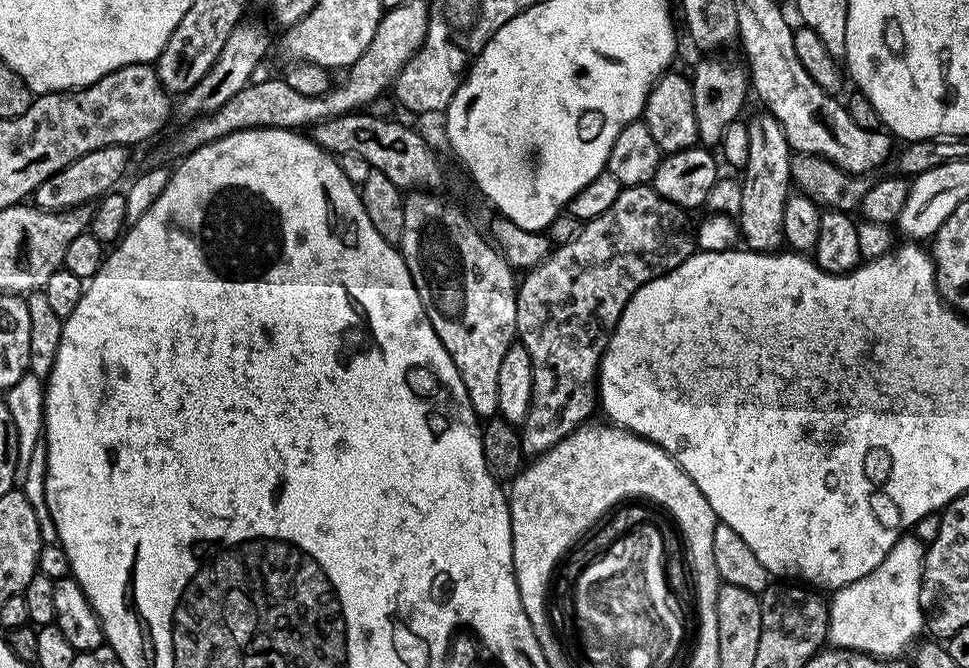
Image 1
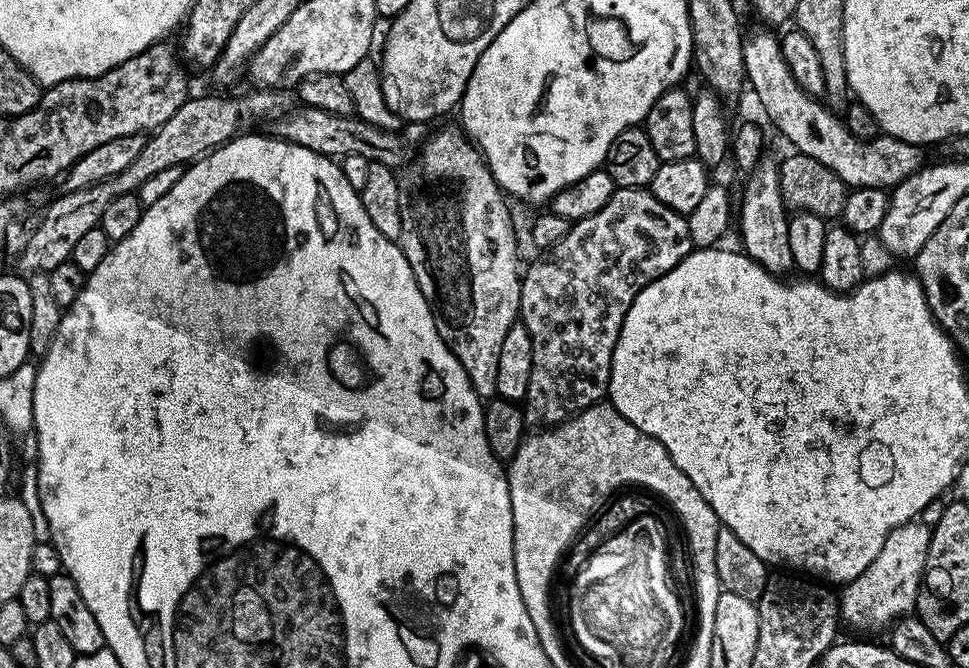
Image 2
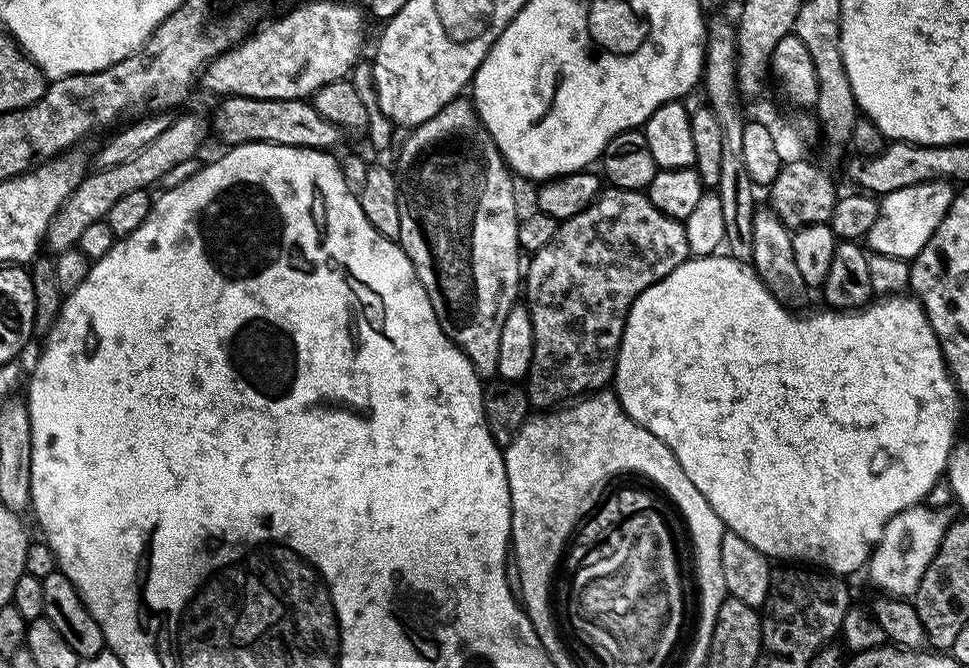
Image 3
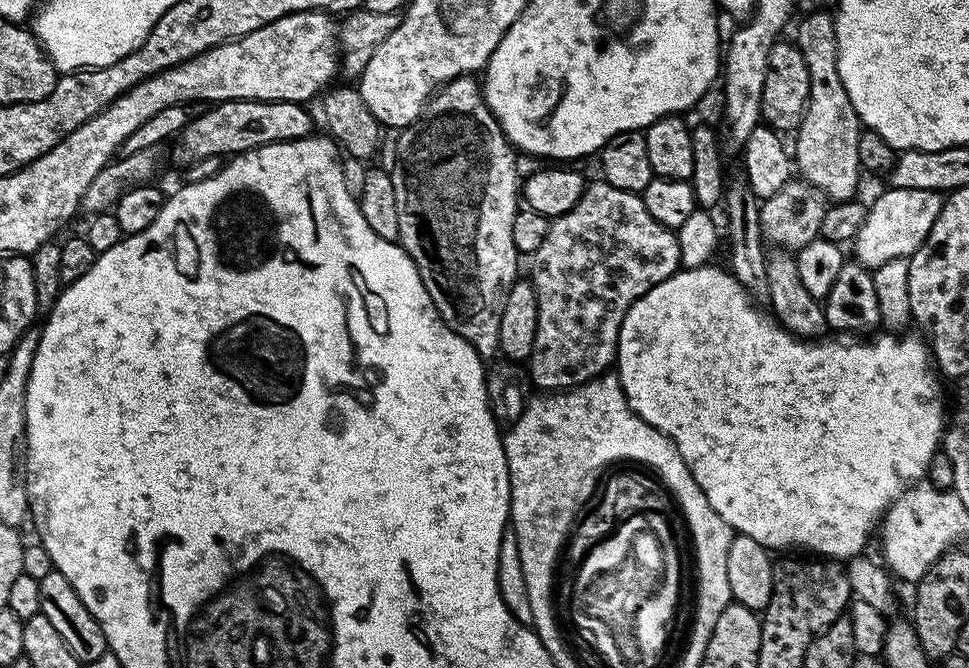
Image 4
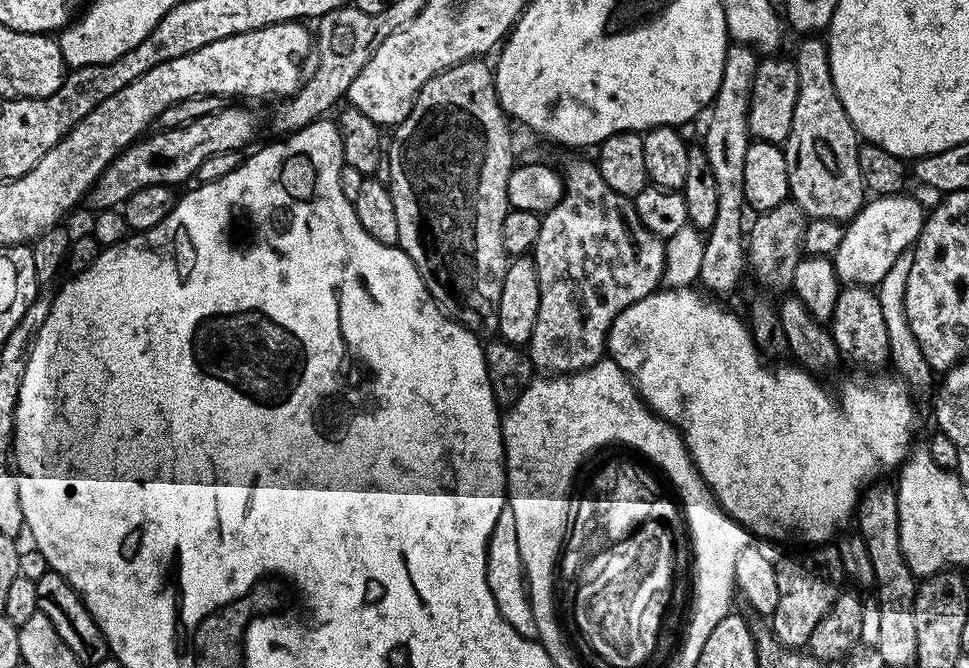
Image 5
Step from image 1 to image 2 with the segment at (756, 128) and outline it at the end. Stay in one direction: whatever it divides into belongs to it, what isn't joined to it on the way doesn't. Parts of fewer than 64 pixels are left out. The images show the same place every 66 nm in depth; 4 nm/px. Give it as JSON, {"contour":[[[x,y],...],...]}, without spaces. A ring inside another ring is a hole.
{"contour":[[[769,158],[761,159],[755,168],[747,173],[748,181],[744,184],[744,198],[738,202],[738,224],[740,220],[740,240],[742,251],[745,256],[749,256],[754,262],[758,262],[767,272],[774,276],[783,277],[784,272],[793,271],[794,254],[790,254],[790,234],[788,233],[789,209],[784,206],[782,190],[780,189],[780,169],[777,161]]]}

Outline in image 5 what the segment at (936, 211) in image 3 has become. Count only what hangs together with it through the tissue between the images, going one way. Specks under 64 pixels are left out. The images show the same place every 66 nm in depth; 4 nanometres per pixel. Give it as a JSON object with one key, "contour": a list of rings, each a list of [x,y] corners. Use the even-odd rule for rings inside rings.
{"contour":[[[909,194],[869,199],[854,219],[847,221],[844,237],[834,254],[836,272],[845,285],[875,286],[886,278],[898,254],[909,251],[924,229],[926,208]]]}

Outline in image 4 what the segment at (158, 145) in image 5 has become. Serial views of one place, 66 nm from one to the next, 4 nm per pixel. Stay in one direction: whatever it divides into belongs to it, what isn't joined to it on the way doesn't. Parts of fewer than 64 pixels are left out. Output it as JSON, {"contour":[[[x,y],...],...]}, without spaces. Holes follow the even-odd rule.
{"contour":[[[222,100],[213,103],[204,113],[193,115],[192,121],[175,137],[172,148],[172,160],[181,166],[198,162],[202,158],[218,156],[231,158],[242,152],[249,152],[267,144],[281,144],[287,140],[301,140],[313,135],[312,116],[303,103],[295,104],[289,100]]]}

